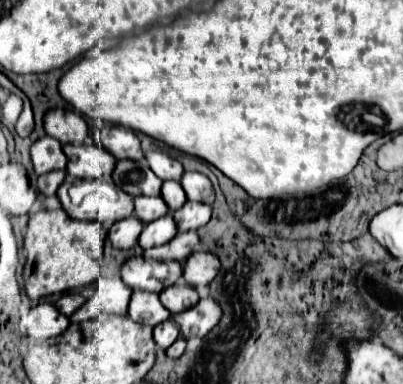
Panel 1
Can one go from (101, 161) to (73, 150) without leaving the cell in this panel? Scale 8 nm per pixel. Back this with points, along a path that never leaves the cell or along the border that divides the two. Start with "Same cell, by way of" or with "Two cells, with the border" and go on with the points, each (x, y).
Same cell, by way of (100, 159)

